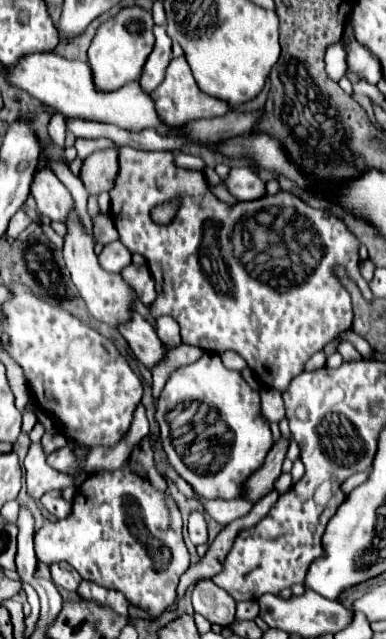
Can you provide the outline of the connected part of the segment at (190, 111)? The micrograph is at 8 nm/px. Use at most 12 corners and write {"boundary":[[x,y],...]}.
{"boundary":[[184,57],[150,93],[166,125],[220,117],[230,105],[204,95]]}

